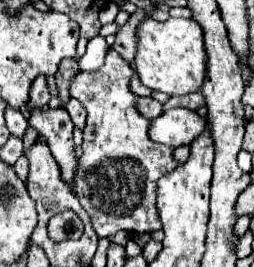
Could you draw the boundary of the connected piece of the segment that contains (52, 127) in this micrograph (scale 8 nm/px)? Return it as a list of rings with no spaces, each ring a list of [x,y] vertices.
[[[35,109],[33,127],[43,135],[49,143],[49,149],[59,163],[61,179],[73,187],[73,177],[77,171],[77,157],[75,157],[75,143],[73,143],[73,123],[65,109]]]

